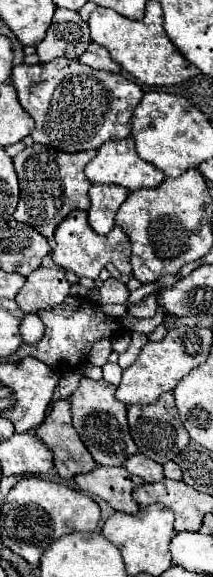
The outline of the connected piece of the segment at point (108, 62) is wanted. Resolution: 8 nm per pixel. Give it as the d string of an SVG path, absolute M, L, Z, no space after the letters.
M95 43L89 45L87 53L83 53L83 57L79 57L79 61L81 61L83 65L89 65L91 69L101 69L101 71L109 71L109 73L121 73L121 71L123 71L121 65L117 65L117 63L109 57L109 53L107 53L103 47L95 45Z

